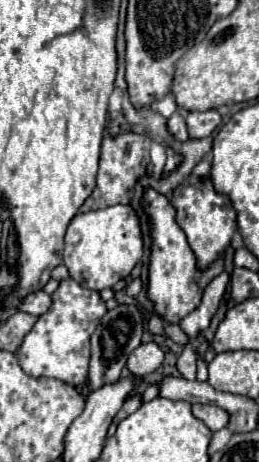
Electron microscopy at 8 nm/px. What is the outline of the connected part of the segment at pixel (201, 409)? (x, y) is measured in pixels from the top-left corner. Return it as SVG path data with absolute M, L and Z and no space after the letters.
M194 404L192 406L192 414L202 420L212 432L224 428L228 424L228 412L222 410L220 406L212 406L212 404Z

